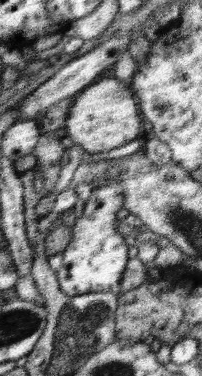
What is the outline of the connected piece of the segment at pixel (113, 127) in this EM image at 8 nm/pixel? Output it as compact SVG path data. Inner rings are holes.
M116 77L103 78L84 89L68 111L62 130L68 144L80 145L86 153L109 151L133 141L141 133L139 97Z

